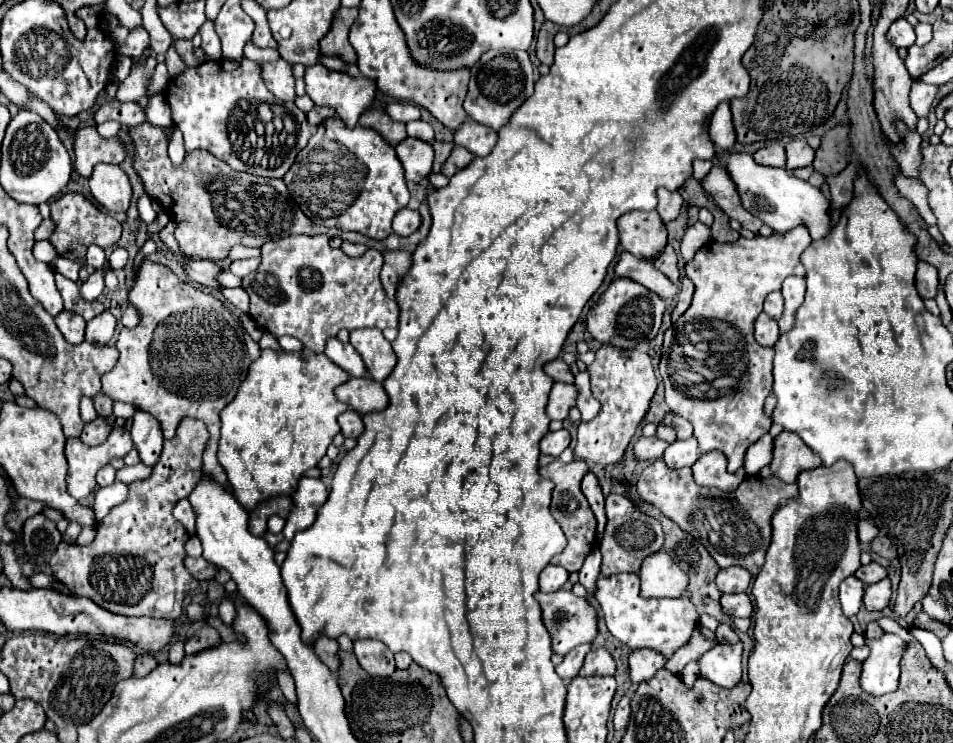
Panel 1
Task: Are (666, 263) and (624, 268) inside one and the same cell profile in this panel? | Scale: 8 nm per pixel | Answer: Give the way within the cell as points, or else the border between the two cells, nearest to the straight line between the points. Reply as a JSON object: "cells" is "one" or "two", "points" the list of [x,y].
{"cells":"two","points":[[653,260],[653,264],[654,267],[656,267],[656,269],[659,269],[672,283],[679,284]]}

